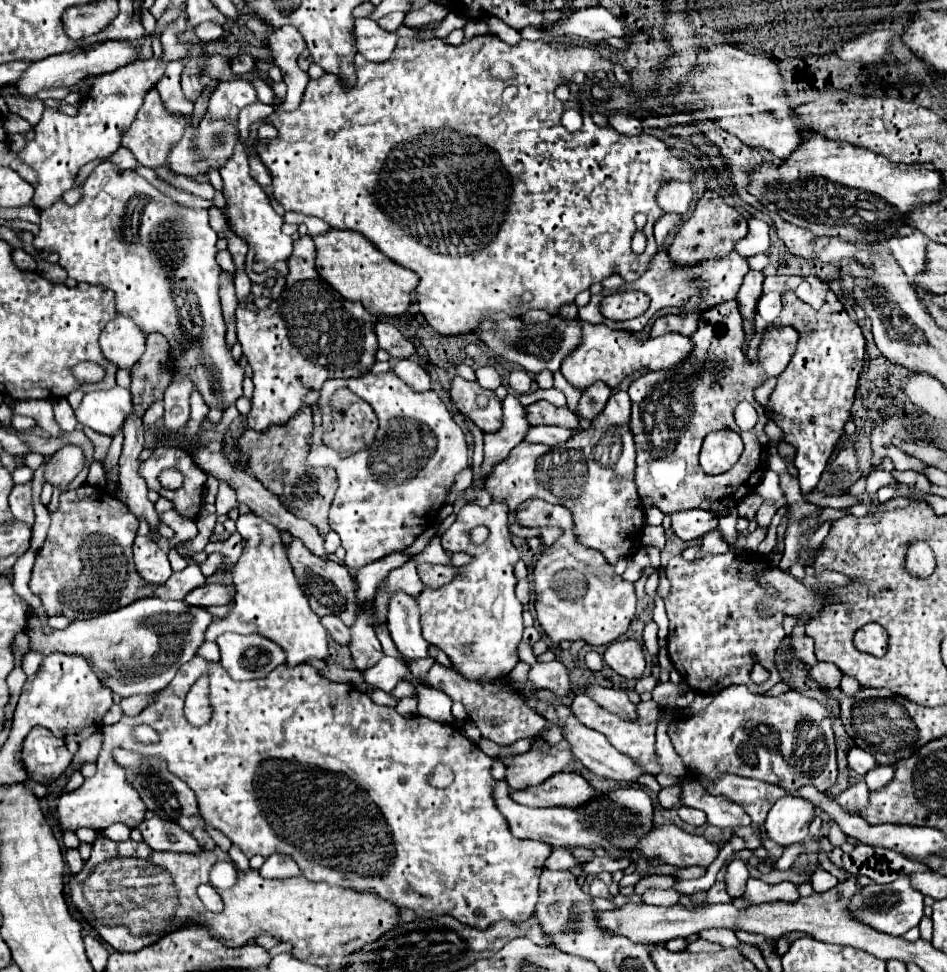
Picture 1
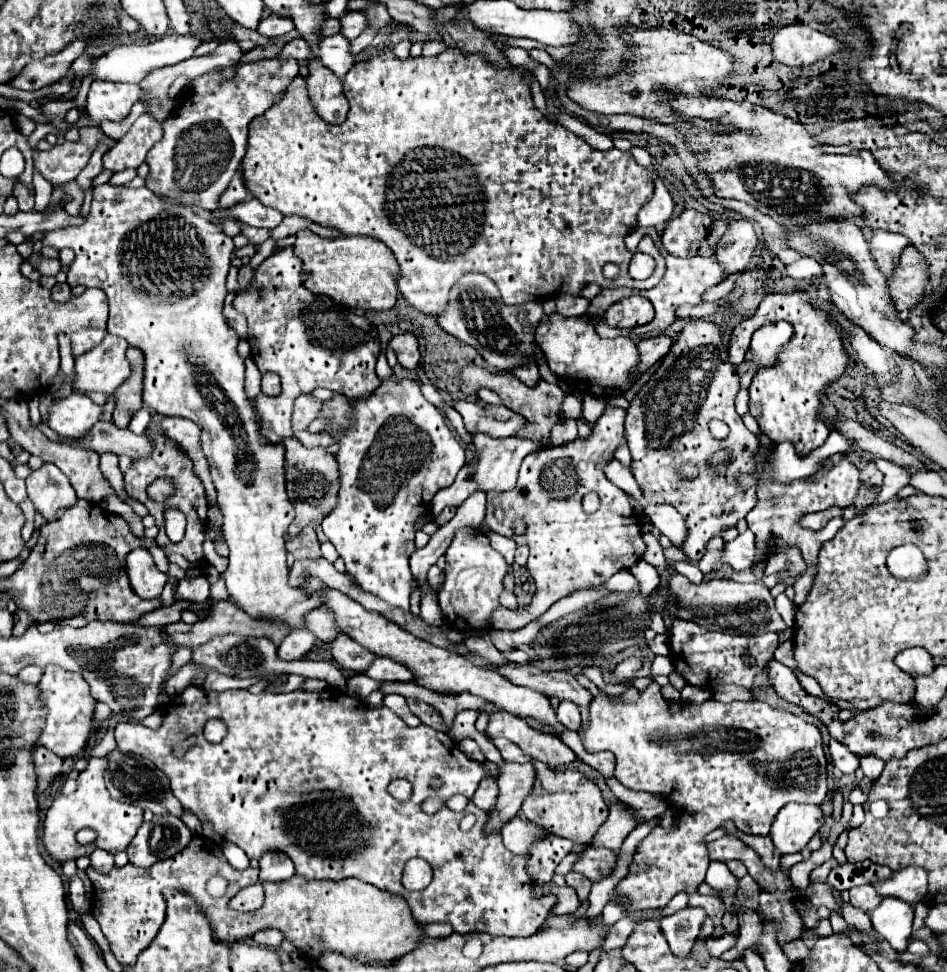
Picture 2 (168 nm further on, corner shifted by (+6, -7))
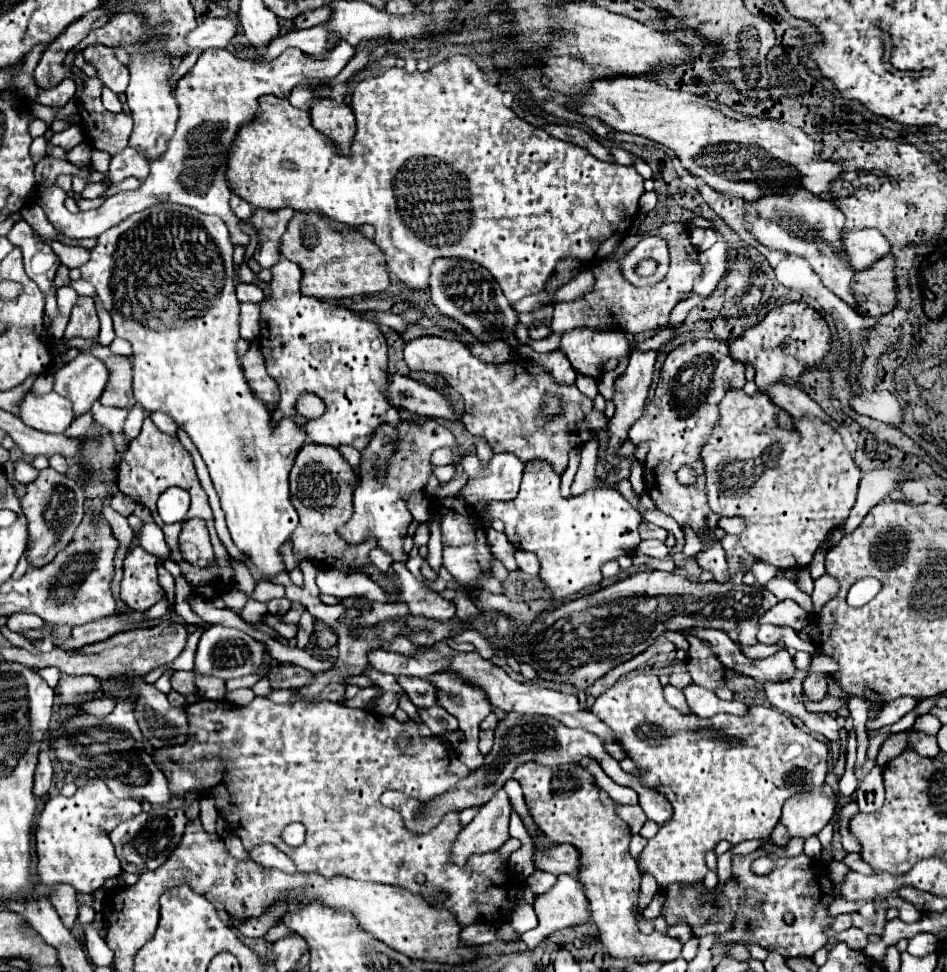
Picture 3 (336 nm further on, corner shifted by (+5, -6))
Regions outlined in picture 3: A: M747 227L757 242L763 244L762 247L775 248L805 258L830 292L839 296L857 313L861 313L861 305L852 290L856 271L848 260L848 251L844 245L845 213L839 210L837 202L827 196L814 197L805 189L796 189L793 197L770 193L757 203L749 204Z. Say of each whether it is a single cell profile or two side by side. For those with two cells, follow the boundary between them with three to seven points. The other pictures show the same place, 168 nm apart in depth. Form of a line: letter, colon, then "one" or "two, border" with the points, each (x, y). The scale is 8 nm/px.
A: one

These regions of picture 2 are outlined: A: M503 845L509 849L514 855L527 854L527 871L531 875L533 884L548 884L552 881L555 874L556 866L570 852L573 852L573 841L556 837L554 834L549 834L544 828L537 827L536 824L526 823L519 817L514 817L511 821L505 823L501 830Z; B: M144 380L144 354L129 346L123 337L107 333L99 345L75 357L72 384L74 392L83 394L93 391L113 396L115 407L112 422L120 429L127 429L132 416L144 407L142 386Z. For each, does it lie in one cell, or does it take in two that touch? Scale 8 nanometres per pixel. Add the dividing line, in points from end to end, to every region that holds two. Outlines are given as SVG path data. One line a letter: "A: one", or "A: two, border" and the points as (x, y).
A: two, border (549, 834), (537, 837), (527, 849), (527, 853)
B: two, border (129, 346), (125, 350), (125, 355), (130, 367), (130, 373), (113, 391), (113, 395)

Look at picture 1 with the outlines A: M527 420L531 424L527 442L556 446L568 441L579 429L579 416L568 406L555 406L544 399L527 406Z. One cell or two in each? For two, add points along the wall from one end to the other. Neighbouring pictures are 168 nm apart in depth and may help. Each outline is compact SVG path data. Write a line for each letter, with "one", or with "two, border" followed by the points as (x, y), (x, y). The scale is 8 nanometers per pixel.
A: two, border (531, 426), (541, 424), (559, 425), (574, 431)

